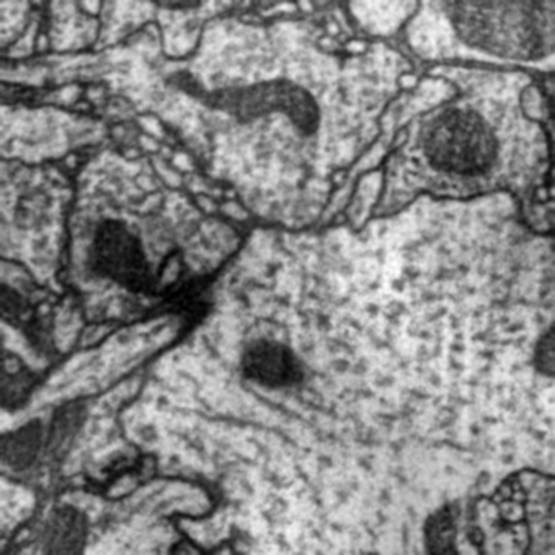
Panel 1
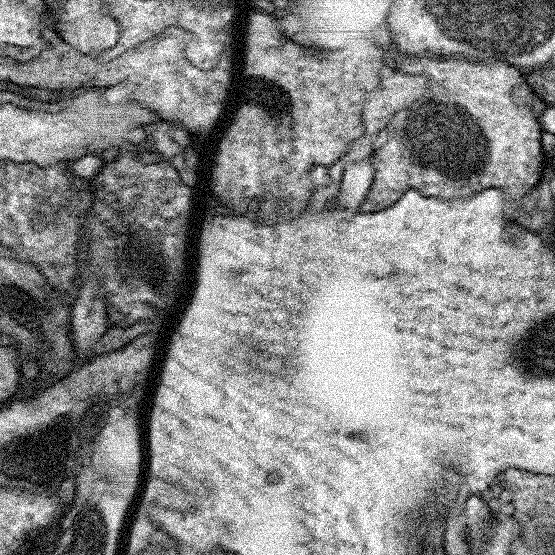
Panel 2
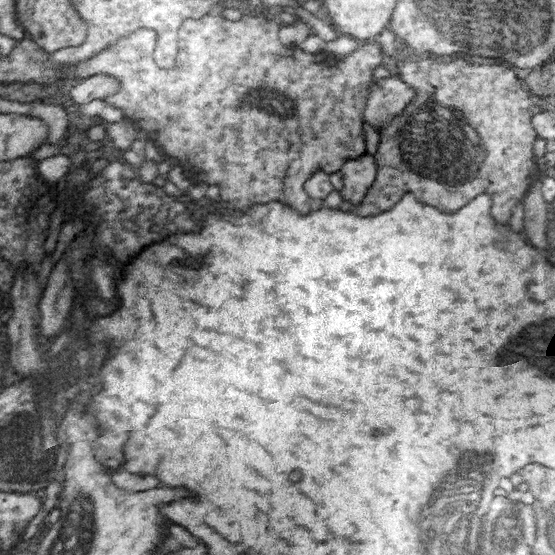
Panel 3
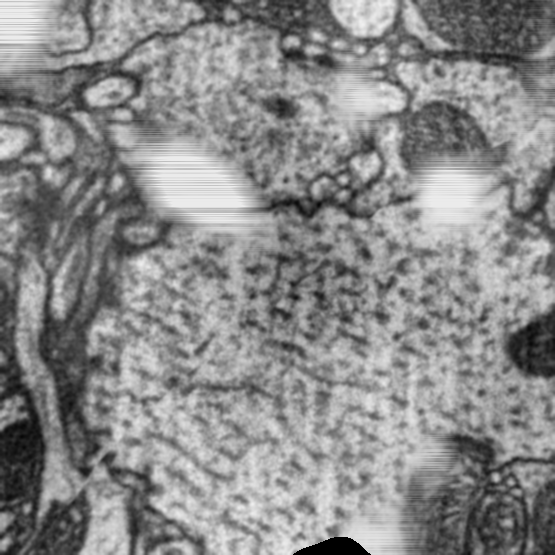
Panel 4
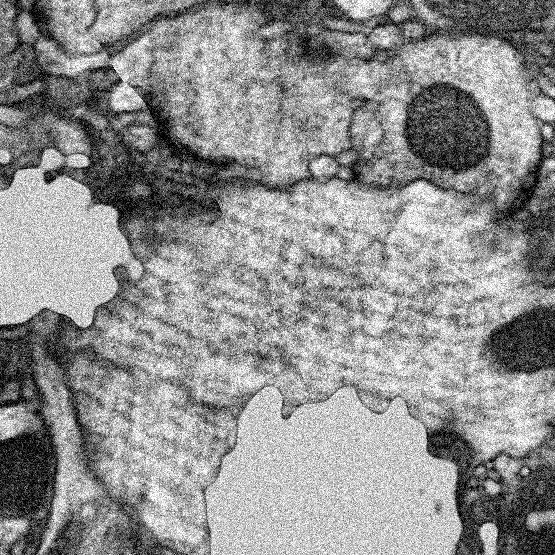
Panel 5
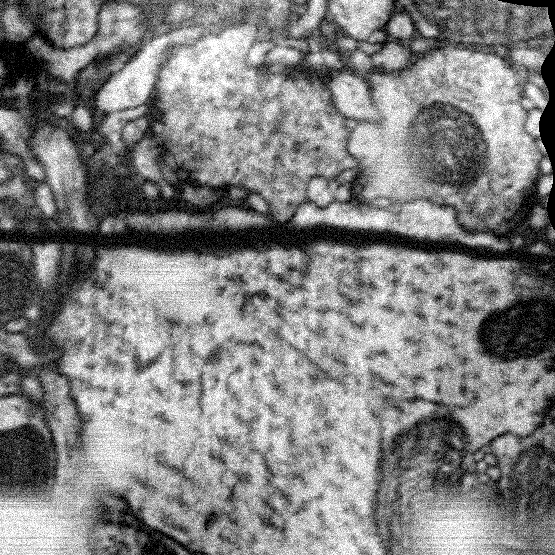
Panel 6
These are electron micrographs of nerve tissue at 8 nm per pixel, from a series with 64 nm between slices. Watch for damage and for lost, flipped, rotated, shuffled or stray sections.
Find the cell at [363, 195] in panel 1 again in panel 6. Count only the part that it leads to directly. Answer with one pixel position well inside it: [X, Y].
[367, 141]

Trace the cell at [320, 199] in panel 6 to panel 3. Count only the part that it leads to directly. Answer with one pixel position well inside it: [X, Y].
[318, 186]

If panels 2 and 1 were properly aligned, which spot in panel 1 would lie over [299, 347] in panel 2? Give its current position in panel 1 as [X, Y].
[313, 350]

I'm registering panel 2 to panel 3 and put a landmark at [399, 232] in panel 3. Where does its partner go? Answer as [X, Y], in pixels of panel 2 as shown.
[403, 227]

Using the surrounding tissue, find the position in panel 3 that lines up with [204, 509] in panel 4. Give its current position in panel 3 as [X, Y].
[210, 513]

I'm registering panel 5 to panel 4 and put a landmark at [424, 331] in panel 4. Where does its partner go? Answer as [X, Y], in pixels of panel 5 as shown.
[409, 327]

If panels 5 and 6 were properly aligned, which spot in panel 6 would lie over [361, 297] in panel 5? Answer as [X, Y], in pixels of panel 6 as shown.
[360, 270]

